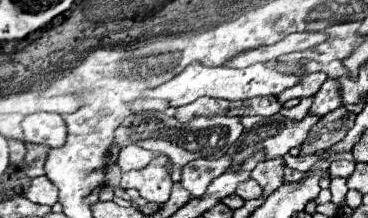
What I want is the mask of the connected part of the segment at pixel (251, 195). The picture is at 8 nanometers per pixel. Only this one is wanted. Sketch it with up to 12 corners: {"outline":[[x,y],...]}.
{"outline":[[247,179],[237,187],[243,201],[257,199],[261,187],[257,181]]}

